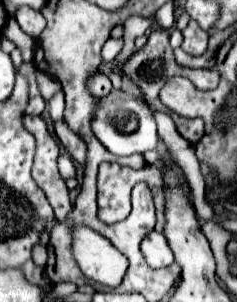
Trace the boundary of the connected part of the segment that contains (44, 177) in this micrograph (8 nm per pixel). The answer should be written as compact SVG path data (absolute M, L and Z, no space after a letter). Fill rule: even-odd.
M25 114L23 126L35 136L35 142L37 142L31 176L33 176L35 184L45 192L49 204L53 206L55 218L61 222L67 216L67 212L71 210L71 202L69 202L69 190L65 186L65 180L59 176L59 170L57 170L59 146L53 140L53 136L49 134L47 124L41 116Z

